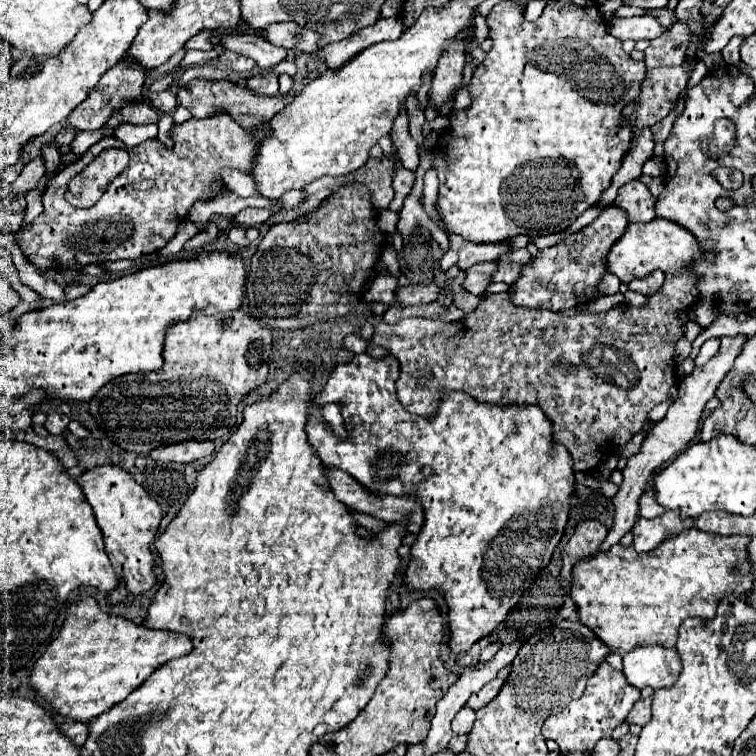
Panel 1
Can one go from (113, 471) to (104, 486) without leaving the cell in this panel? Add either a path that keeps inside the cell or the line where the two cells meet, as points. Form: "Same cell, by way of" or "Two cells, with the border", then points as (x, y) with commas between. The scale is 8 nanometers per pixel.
Same cell, by way of (106, 479)

